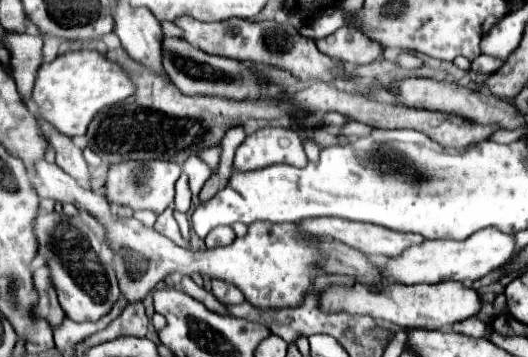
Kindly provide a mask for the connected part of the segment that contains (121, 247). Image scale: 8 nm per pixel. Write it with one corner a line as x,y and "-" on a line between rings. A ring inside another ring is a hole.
48,161
36,163
36,175
30,175
30,183
36,187
40,197
50,197
60,203
68,201
80,211
90,213
104,225
106,245
112,251
112,265
118,277
118,287
128,303
144,301
146,293
150,293
168,275
200,273
236,285
256,307
294,307
304,299
304,293
312,283
310,265
316,265
316,261
320,259
320,253
316,251
318,237
300,233
294,223
252,223
244,239
236,239
228,247
194,253
178,247
168,237
156,233
152,227
142,225
134,217
126,219
114,215
104,195
80,187
58,165
52,165

